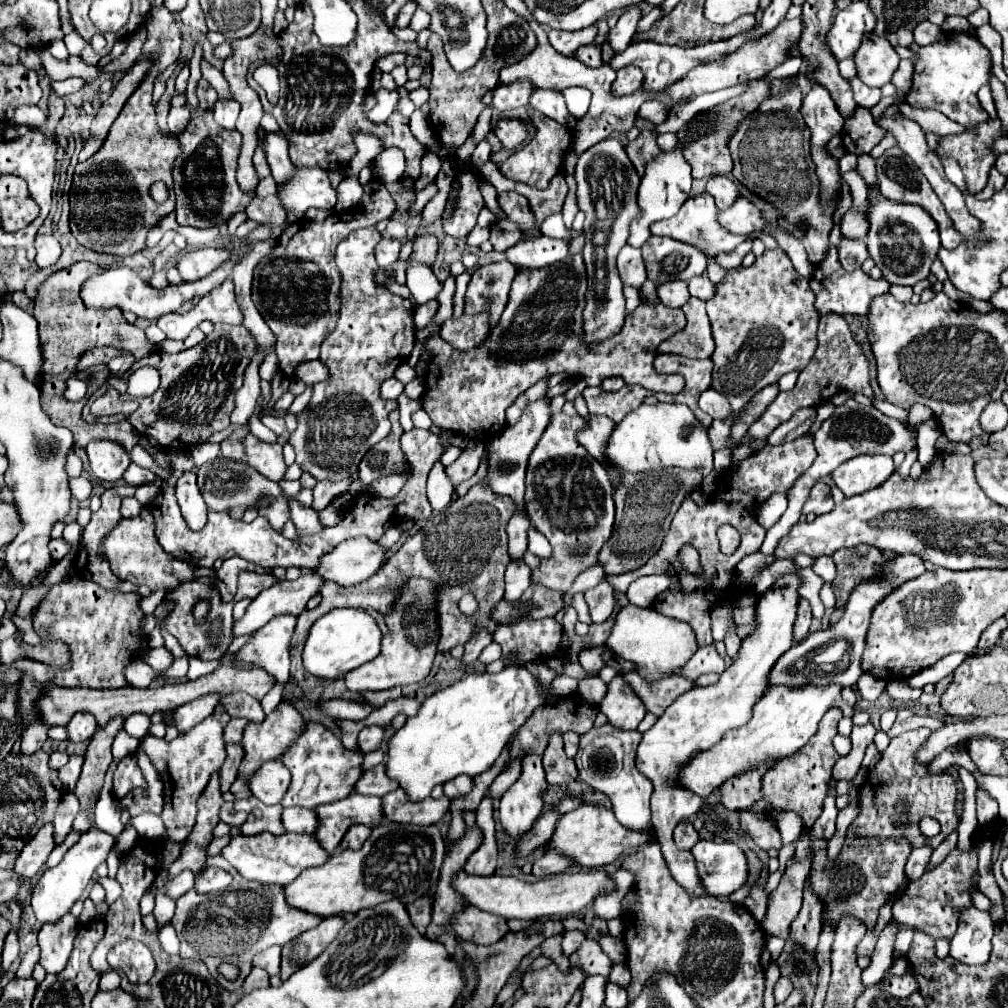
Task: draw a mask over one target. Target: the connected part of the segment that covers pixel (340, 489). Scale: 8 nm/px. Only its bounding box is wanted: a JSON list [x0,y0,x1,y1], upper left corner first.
[313,478,353,512]

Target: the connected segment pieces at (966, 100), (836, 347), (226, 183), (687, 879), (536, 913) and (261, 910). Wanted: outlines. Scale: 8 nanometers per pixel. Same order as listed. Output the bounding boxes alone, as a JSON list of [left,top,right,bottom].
[[905,32,991,126],[749,314,873,438],[173,118,253,240],[637,574,799,896],[453,868,613,920],[171,856,323,988]]

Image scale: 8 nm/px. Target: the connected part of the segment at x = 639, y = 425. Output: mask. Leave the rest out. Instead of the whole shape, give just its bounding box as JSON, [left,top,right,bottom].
[605,404,713,476]

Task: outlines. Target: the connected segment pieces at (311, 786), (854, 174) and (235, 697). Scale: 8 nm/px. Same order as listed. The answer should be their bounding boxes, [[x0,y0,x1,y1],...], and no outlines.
[[281,722,363,808],[843,169,868,210],[221,692,265,722]]

